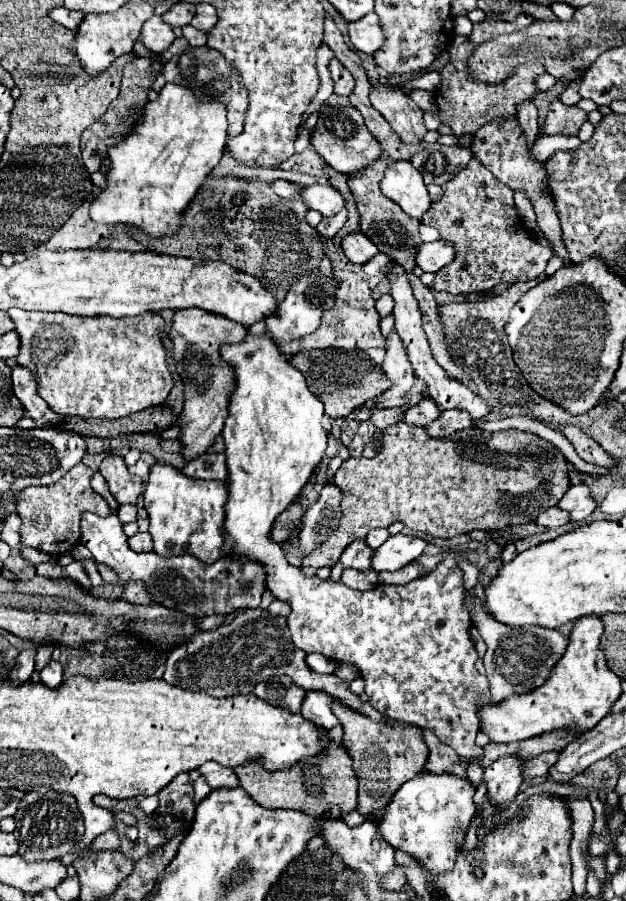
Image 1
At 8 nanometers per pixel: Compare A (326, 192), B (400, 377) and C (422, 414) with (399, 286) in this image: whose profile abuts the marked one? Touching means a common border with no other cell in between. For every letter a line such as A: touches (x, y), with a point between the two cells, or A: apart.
A: apart
B: touches (405, 350)
C: touches (435, 403)

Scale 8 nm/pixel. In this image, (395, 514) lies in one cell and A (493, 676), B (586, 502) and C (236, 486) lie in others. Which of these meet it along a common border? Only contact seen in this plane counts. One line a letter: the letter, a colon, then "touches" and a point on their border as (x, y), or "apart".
A: apart
B: touches (564, 494)
C: touches (305, 573)

